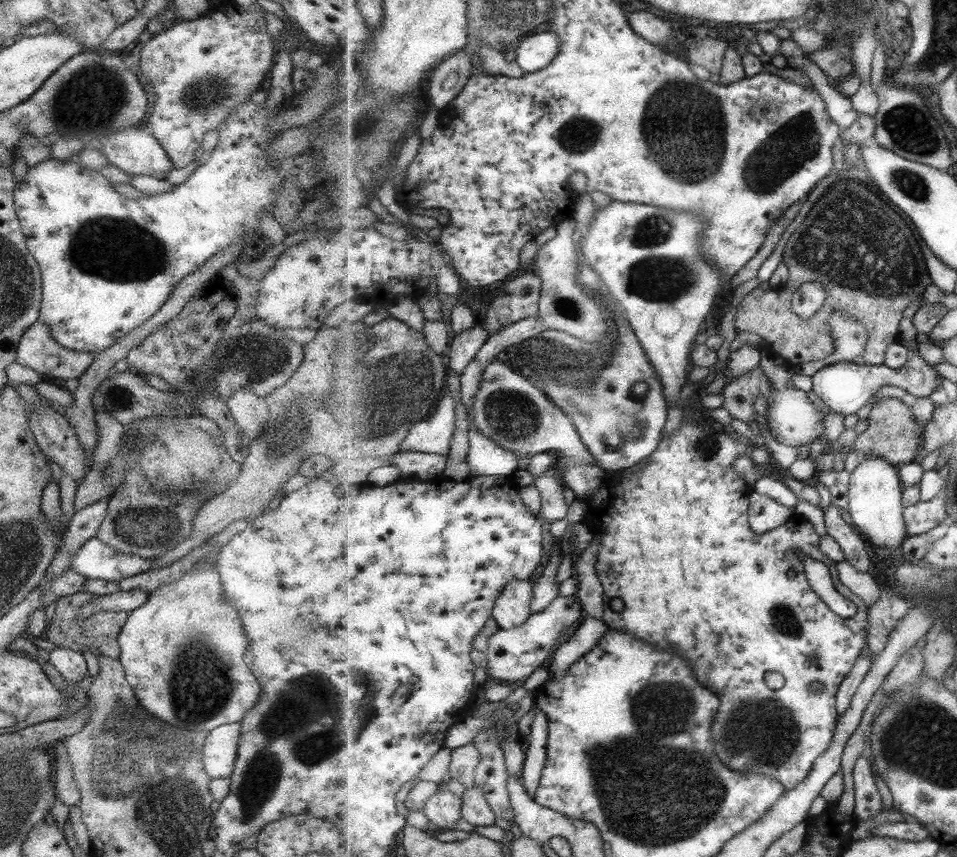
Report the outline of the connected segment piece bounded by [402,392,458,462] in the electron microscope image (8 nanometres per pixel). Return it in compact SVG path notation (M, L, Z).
M446 392L433 417L413 426L410 436L402 444L402 452L442 454L451 462L456 425L458 425L457 401L451 392Z

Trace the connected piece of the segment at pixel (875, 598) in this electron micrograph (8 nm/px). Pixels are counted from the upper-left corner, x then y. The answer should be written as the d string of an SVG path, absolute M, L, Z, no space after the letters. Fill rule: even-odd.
M848 561L838 562L838 572L846 586L850 587L860 598L866 600L870 608L880 602L882 586L876 582L872 572L860 572L854 564Z

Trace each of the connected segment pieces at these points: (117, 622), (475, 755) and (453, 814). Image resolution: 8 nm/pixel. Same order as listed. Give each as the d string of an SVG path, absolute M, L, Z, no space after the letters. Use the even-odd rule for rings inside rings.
M86 591L66 596L62 595L56 605L56 615L50 627L46 630L47 640L54 642L57 647L70 648L74 651L84 652L85 649L89 649L96 658L100 658L100 655L102 657L106 655L106 657L112 659L119 659L121 648L118 636L128 619L129 613L122 611L99 611L84 621L78 619L77 614L81 612L84 605L90 603L90 601L94 601L96 597L98 597L98 594Z
M474 743L454 749L450 765L450 777L456 778L467 789L474 788L477 786L476 775L482 759L484 759L482 752Z
M438 791L436 796L426 801L425 815L429 821L445 831L454 829L456 822L462 820L464 795L456 796L450 791Z

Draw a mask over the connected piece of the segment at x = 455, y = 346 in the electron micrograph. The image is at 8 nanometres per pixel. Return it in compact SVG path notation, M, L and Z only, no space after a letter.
M483 326L470 328L461 336L454 336L450 354L450 371L463 376L491 337L491 332Z

